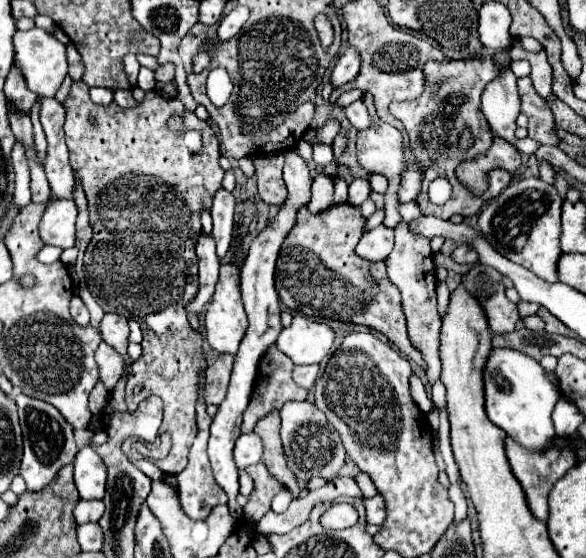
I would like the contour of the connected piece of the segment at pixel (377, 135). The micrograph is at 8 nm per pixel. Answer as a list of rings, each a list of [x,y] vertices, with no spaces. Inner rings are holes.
[[[365,93],[363,101],[377,127],[367,127],[357,133],[357,159],[367,171],[385,175],[391,181],[391,193],[393,193],[393,187],[399,187],[405,171],[403,135],[401,131],[383,123],[377,117],[371,95]]]

